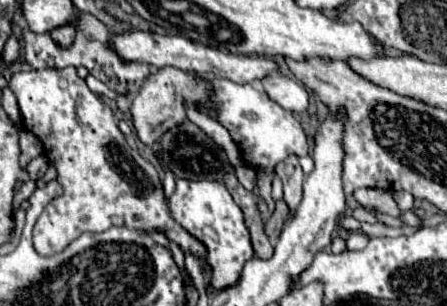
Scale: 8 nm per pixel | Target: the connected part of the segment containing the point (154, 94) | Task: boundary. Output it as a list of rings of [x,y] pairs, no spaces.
[[[162,68],[158,70],[158,74],[152,74],[146,78],[146,82],[142,84],[138,96],[132,100],[132,108],[130,108],[130,114],[132,114],[132,122],[134,122],[134,128],[138,132],[138,138],[152,146],[154,142],[160,140],[160,136],[164,132],[168,132],[172,126],[178,126],[184,122],[184,106],[182,102],[188,100],[190,104],[194,104],[196,100],[198,102],[204,102],[206,96],[208,96],[210,88],[206,84],[206,80],[202,78],[196,78],[188,72],[182,72],[178,68]]]

